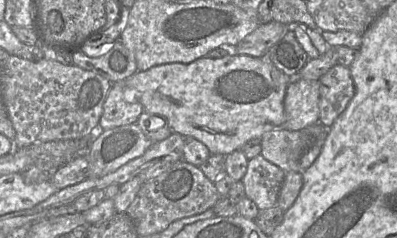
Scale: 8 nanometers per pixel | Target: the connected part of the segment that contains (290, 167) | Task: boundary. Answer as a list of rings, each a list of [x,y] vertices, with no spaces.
[[[319,122],[302,130],[274,129],[261,137],[261,155],[285,173],[300,171],[300,159],[325,130]]]

